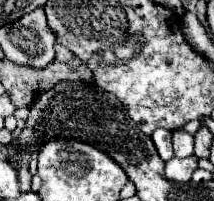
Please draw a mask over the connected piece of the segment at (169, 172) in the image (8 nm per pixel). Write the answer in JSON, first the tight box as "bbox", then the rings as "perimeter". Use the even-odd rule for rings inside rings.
{"bbox":[164,157,196,183],"perimeter":[[[172,157],[170,161],[166,161],[166,167],[164,167],[164,177],[168,181],[174,181],[174,183],[188,183],[190,177],[192,177],[192,171],[196,169],[196,157]]]}

